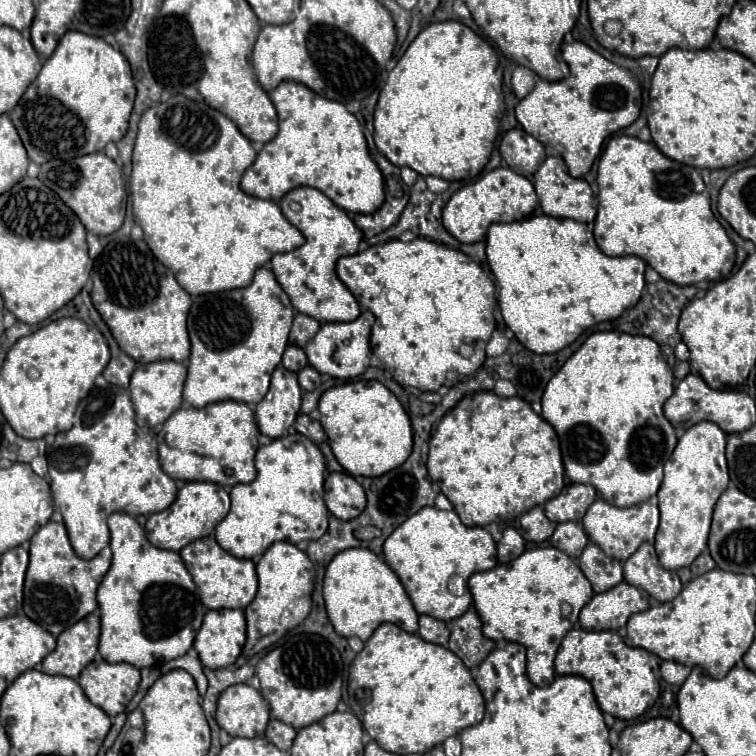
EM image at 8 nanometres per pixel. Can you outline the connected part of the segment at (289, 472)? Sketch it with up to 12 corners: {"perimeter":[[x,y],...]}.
{"perimeter":[[294,432],[260,446],[216,542],[236,558],[328,530],[324,456]]}

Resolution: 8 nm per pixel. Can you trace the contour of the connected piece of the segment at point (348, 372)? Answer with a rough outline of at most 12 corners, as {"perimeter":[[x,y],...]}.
{"perimeter":[[374,314],[326,322],[304,348],[332,378],[356,378],[370,362]]}

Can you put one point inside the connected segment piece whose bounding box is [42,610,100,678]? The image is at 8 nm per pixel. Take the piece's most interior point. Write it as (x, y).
(77, 646)

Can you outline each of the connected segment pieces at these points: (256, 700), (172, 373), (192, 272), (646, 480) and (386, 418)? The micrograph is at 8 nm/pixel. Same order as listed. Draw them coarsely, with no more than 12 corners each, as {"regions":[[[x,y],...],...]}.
{"regions":[[[248,684],[228,686],[216,720],[230,736],[264,736],[268,702]],[[138,364],[130,400],[140,428],[182,406],[186,366]],[[180,94],[138,124],[144,242],[192,296],[304,236],[240,190],[256,150]],[[594,332],[542,416],[570,482],[646,502],[676,448],[648,336]],[[378,380],[334,386],[320,424],[340,466],[406,462],[412,424]]]}

